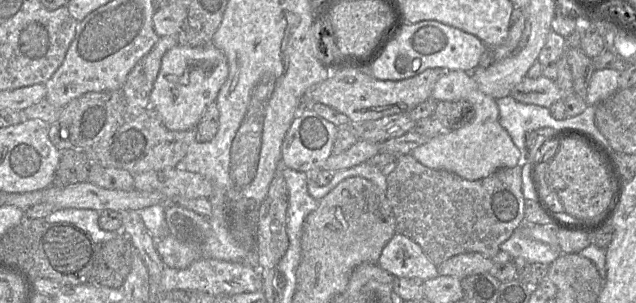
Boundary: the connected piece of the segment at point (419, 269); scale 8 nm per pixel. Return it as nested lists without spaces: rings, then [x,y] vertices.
[[[398,233],[385,245],[377,264],[398,278],[423,282],[439,275],[437,266],[425,255],[420,245]]]

